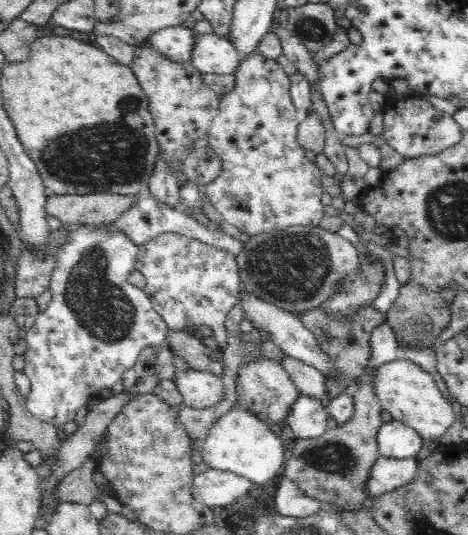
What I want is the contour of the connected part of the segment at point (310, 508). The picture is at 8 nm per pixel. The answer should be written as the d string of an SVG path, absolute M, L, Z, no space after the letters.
M280 479L278 483L280 485L278 485L276 497L274 497L274 509L270 509L270 511L278 513L278 515L302 519L302 517L312 517L324 509L322 501L304 495L302 489L298 489L292 481Z

